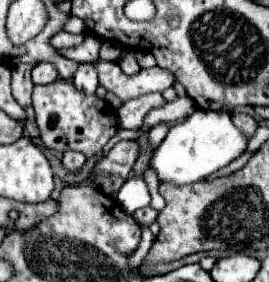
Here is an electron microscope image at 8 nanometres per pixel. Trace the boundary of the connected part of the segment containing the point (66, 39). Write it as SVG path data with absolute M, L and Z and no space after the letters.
M60 31L60 33L56 33L56 35L50 39L50 45L52 45L54 49L64 49L64 47L80 45L82 41L84 41L84 33L82 33L82 35L72 35L72 33Z

